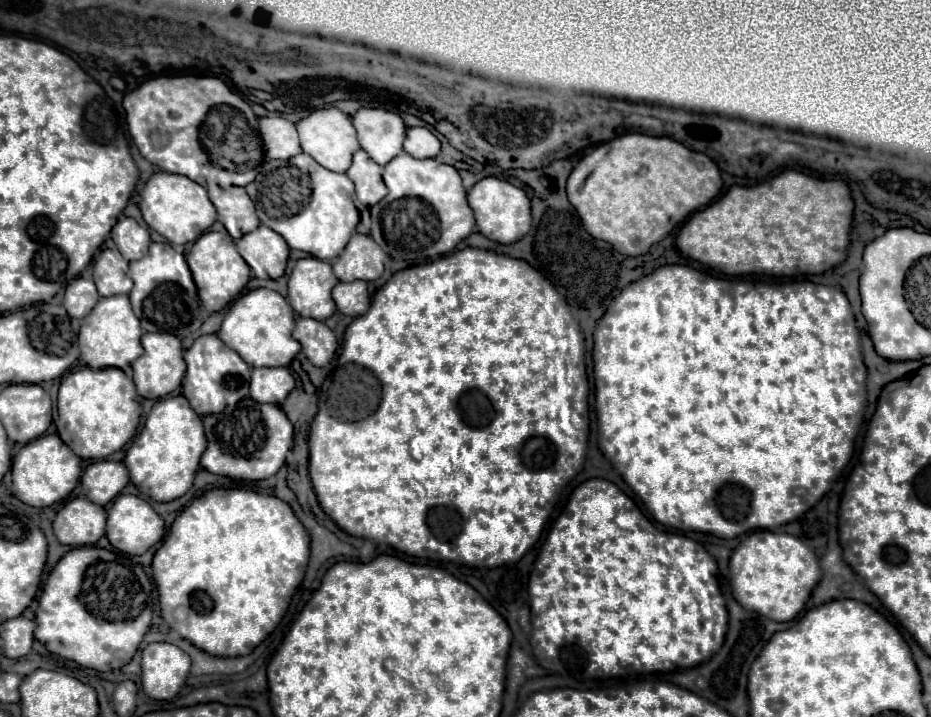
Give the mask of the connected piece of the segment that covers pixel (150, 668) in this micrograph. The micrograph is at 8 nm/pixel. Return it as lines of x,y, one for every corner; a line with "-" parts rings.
154,642
142,650
142,690
154,700
174,698
190,672
190,656
174,644

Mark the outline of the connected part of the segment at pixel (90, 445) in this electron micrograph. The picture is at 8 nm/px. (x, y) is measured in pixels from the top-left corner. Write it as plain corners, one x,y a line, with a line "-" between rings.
82,368
62,378
57,397
57,433
61,440
80,458
102,460
118,452
136,434
142,406
136,386
118,368

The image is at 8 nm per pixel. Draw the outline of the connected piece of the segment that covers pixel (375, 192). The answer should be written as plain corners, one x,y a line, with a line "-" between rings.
364,150
354,154
352,166
346,176
356,186
356,198
364,206
374,206
386,196
386,186
382,182
382,166
378,166

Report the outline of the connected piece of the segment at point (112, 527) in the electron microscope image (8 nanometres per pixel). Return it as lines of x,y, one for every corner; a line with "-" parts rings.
120,494
110,510
108,510
108,526
106,526
106,536
110,544
124,552
124,554
144,554
148,548
156,546
162,536
164,536
164,520
156,514
156,510
140,496
132,494

